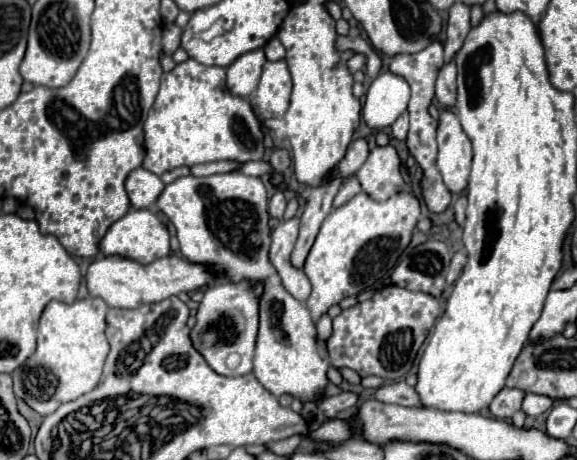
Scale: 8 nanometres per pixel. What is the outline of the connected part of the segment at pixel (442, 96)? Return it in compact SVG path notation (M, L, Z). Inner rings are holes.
M447 62L439 68L437 74L437 82L435 82L435 96L441 102L441 106L445 108L453 108L455 106L455 62Z

